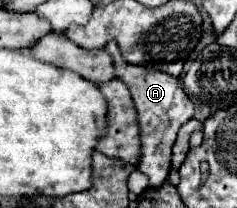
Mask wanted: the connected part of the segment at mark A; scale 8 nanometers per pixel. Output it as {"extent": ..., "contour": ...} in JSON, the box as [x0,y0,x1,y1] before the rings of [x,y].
{"extent":[104,42,194,190],"contour":[[[108,42],[104,46],[108,54],[112,54],[114,60],[114,70],[116,78],[122,80],[134,100],[136,112],[138,112],[138,126],[140,126],[140,160],[136,164],[136,170],[148,176],[148,186],[156,190],[156,186],[164,184],[170,172],[170,156],[172,156],[172,146],[176,142],[176,134],[182,124],[186,124],[192,114],[194,114],[194,102],[186,96],[186,92],[180,88],[178,78],[160,72],[160,70],[146,70],[142,66],[132,66],[126,64],[120,56],[120,50],[116,42]]]}

